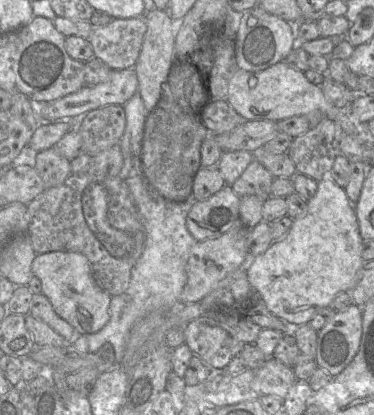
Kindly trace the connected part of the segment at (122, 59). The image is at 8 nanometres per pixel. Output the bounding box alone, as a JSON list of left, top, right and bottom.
[88,17,146,70]

